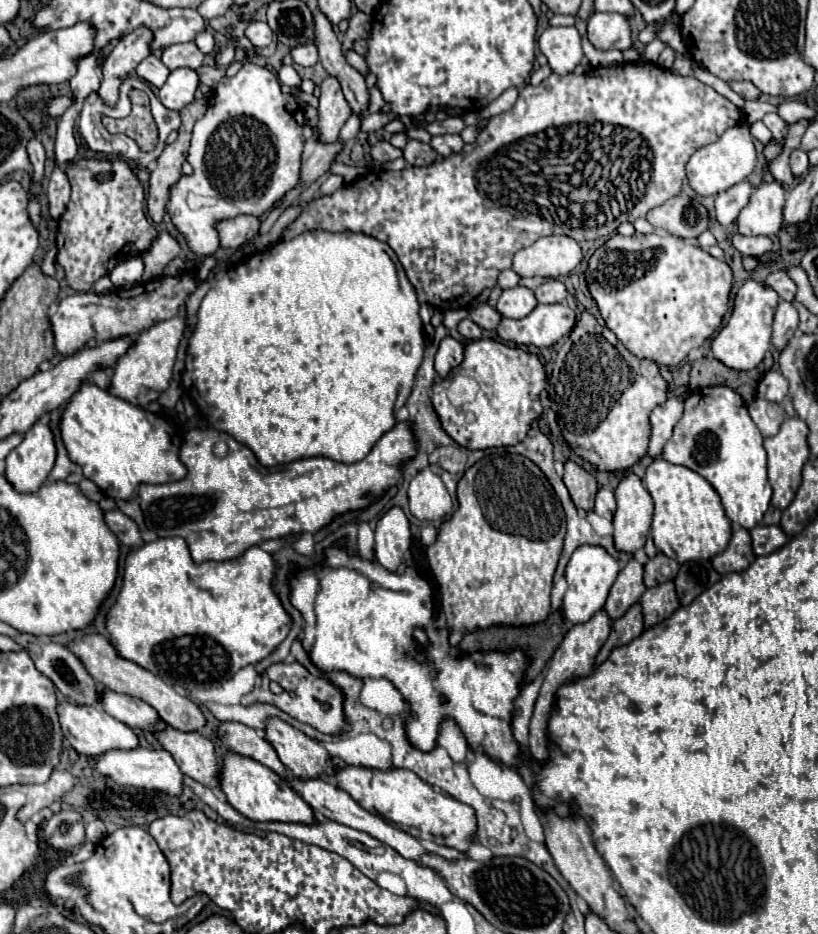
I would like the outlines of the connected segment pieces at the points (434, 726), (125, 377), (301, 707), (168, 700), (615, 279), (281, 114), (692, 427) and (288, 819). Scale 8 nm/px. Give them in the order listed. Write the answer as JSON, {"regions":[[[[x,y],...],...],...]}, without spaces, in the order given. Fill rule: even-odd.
{"regions":[[[[334,547],[326,553],[326,561],[320,567],[312,567],[308,571],[302,571],[292,579],[292,605],[300,609],[306,625],[304,625],[304,639],[302,645],[308,651],[310,659],[322,669],[322,671],[348,671],[354,677],[386,677],[390,679],[396,689],[406,697],[412,711],[418,713],[416,721],[408,721],[408,739],[412,739],[414,747],[420,747],[422,751],[430,751],[436,745],[438,737],[438,725],[444,717],[454,717],[458,725],[462,727],[462,733],[468,741],[468,745],[478,751],[484,749],[484,753],[490,759],[500,759],[502,765],[518,765],[520,763],[520,751],[510,731],[510,719],[512,719],[512,699],[516,699],[520,681],[524,675],[524,669],[528,665],[528,659],[522,651],[512,651],[508,655],[498,651],[488,653],[472,653],[452,659],[450,657],[450,645],[448,645],[448,631],[438,629],[432,625],[432,587],[428,581],[424,581],[414,569],[408,569],[404,575],[396,575],[388,569],[384,569],[380,563],[368,563],[360,557],[348,557],[344,549]],[[414,627],[428,627],[430,635],[430,647],[426,653],[418,653],[416,643],[412,639]],[[440,697],[446,697],[448,703],[440,703]]],[[[182,305],[172,319],[156,323],[156,327],[150,327],[148,331],[140,333],[136,343],[128,349],[128,353],[118,359],[114,367],[110,393],[132,405],[148,405],[150,401],[156,401],[160,393],[164,393],[170,385],[172,367],[176,363],[176,351],[184,335],[184,329],[186,329],[186,305]]],[[[294,661],[294,663],[276,663],[276,665],[270,665],[264,673],[260,673],[256,677],[254,689],[242,697],[242,705],[254,705],[254,703],[274,705],[274,707],[282,709],[284,713],[288,713],[290,717],[298,719],[300,723],[308,723],[308,725],[312,725],[314,729],[318,729],[320,733],[326,733],[326,735],[340,735],[344,731],[344,727],[346,727],[342,689],[336,687],[326,677],[312,675],[298,661]],[[272,681],[276,681],[284,689],[280,695],[274,695],[270,691]]],[[[86,635],[84,639],[74,641],[72,645],[68,645],[68,649],[82,659],[82,663],[88,669],[88,673],[98,683],[102,683],[106,689],[110,689],[114,693],[122,693],[122,695],[130,695],[130,697],[138,697],[138,699],[146,701],[148,705],[152,705],[160,713],[160,717],[170,727],[174,727],[178,731],[184,731],[184,733],[192,733],[192,731],[198,731],[198,729],[202,729],[206,725],[206,717],[204,717],[202,709],[190,697],[178,695],[174,691],[174,687],[164,683],[160,677],[156,677],[148,669],[144,669],[144,667],[140,667],[140,665],[116,655],[114,645],[106,637],[102,637],[102,635]]],[[[612,235],[602,247],[594,251],[586,271],[588,289],[606,321],[606,327],[632,351],[636,357],[646,357],[658,365],[678,365],[688,357],[690,349],[700,347],[722,323],[728,311],[728,293],[732,285],[732,271],[724,261],[714,259],[700,247],[674,235],[642,235],[632,237]]],[[[244,63],[244,67],[234,77],[222,77],[214,89],[212,99],[208,101],[206,115],[194,125],[192,143],[188,149],[188,163],[192,165],[192,175],[182,175],[178,183],[170,189],[170,203],[168,215],[180,235],[186,239],[186,245],[194,255],[210,257],[220,247],[216,239],[214,223],[220,219],[230,219],[236,215],[254,215],[260,217],[270,211],[288,189],[296,187],[298,173],[300,173],[300,155],[304,145],[304,115],[298,103],[280,91],[278,77],[268,71],[266,67],[258,67],[254,63]],[[188,193],[210,197],[222,201],[222,205],[208,205],[208,207],[188,207],[186,197]]],[[[724,385],[704,387],[704,389],[696,389],[688,395],[688,399],[684,403],[684,415],[676,423],[672,437],[666,441],[666,445],[662,449],[662,459],[676,463],[676,465],[684,465],[684,467],[696,471],[698,475],[702,475],[720,495],[726,517],[734,525],[740,525],[750,531],[752,527],[756,527],[762,521],[762,517],[770,505],[770,497],[772,497],[772,487],[768,483],[768,459],[766,459],[766,451],[762,447],[762,435],[760,435],[758,427],[754,425],[754,421],[750,419],[746,403],[730,387],[724,387]]],[[[226,753],[222,759],[222,793],[226,795],[228,803],[246,815],[250,821],[282,821],[282,823],[300,823],[300,825],[314,825],[316,815],[312,807],[282,779],[278,777],[272,769],[266,765],[236,755],[236,753]]]]}

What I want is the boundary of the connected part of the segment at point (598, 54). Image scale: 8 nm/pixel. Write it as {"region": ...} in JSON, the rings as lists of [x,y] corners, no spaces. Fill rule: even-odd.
{"region":[[[586,39],[582,41],[582,49],[584,49],[584,55],[590,59],[590,63],[594,67],[614,67],[624,63],[621,51],[596,51]]]}

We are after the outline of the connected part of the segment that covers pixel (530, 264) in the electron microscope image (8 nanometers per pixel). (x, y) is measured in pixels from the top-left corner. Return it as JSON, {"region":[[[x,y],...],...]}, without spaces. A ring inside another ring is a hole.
{"region":[[[564,235],[540,237],[530,247],[514,255],[512,271],[520,277],[548,277],[564,279],[582,261],[582,249],[574,239]]]}

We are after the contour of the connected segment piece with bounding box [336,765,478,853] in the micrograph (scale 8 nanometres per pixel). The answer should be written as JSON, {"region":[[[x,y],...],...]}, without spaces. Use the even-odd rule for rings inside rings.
{"region":[[[348,765],[346,769],[336,771],[336,781],[338,787],[348,791],[352,799],[366,811],[374,809],[382,819],[386,819],[388,823],[406,831],[412,837],[430,839],[436,845],[452,847],[462,853],[476,843],[476,811],[466,803],[460,803],[452,797],[446,797],[444,793],[434,791],[432,785],[428,785],[408,769],[378,771]]]}

